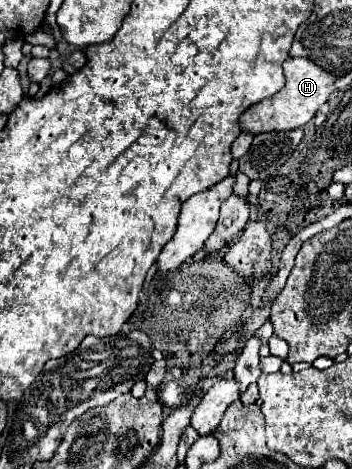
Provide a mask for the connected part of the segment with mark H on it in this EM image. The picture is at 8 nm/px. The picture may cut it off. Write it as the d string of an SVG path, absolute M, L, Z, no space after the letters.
M288 58L284 62L284 76L286 76L286 84L280 92L276 92L272 98L266 98L266 100L250 106L240 116L240 130L242 132L262 134L262 132L272 132L272 130L300 128L314 118L318 108L324 102L328 102L330 94L334 92L336 76L322 72L322 68L318 68L314 62L310 62L306 58Z

